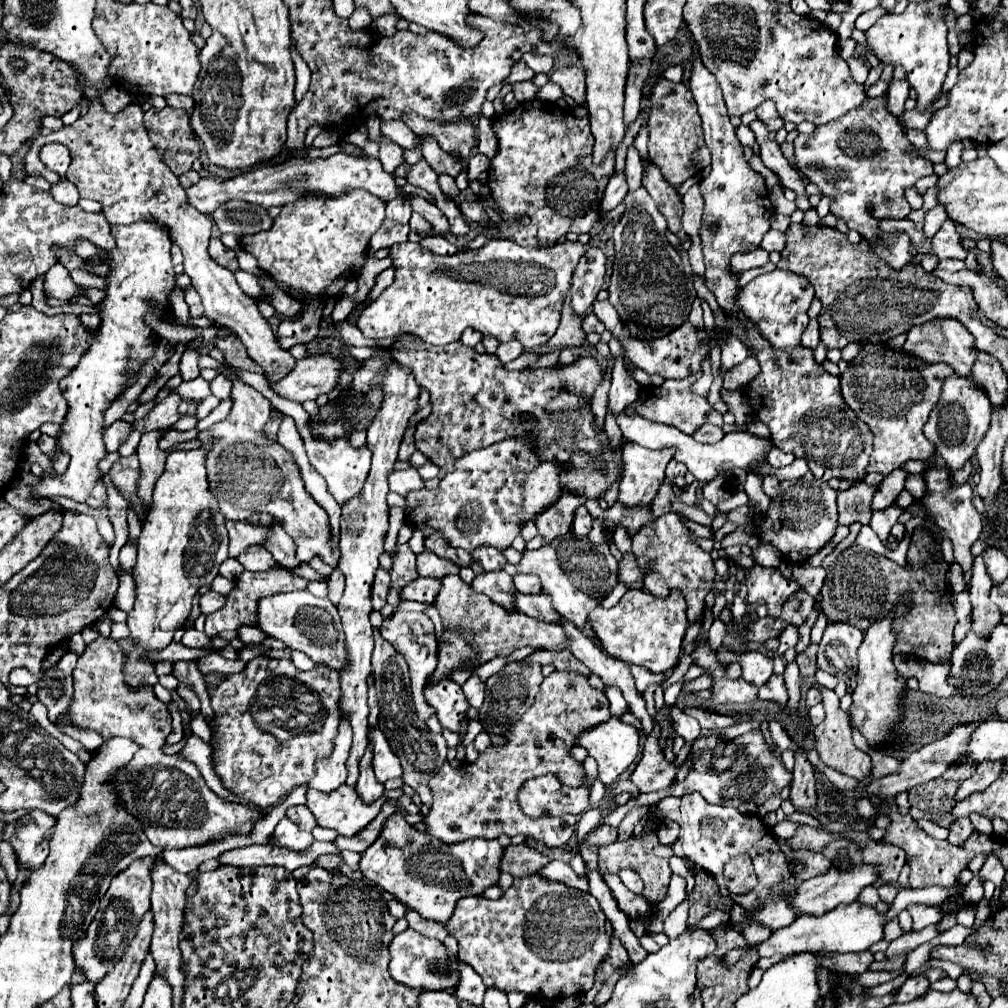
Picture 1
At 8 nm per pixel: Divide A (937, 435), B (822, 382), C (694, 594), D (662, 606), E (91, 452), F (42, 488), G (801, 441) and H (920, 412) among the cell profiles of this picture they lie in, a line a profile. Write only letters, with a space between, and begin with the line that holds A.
A
B G
C
D
E F
H

